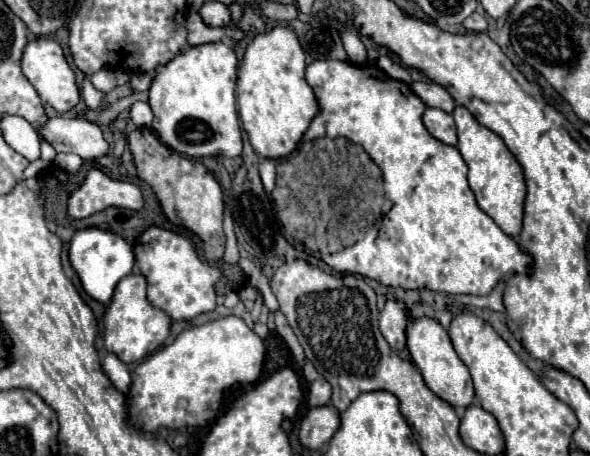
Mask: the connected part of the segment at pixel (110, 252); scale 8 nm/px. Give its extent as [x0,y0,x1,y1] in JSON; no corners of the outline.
[70,228,134,306]

